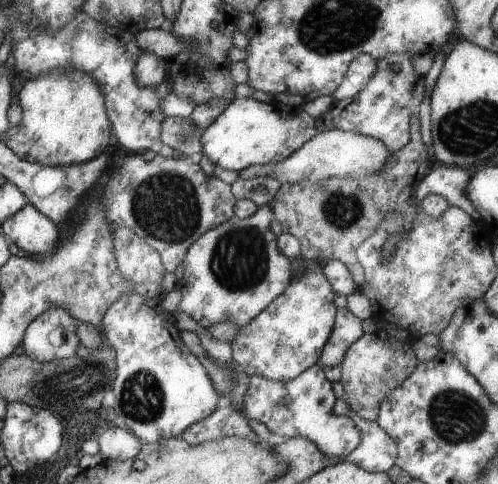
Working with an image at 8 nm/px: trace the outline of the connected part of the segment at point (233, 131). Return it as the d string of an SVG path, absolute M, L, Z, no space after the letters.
M235 97L230 106L204 129L201 136L202 154L215 166L236 170L250 165L272 165L288 158L316 133L320 132L314 117L303 107L293 107L276 101L258 102L248 97Z

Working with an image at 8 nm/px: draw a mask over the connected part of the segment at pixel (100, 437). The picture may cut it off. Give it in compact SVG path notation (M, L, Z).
M92 427L89 435L98 441L99 453L104 461L133 459L143 445L143 442L131 430L123 427L111 427L108 430Z

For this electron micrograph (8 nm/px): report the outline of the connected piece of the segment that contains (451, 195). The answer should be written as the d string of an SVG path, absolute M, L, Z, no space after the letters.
M449 166L434 168L430 174L423 176L417 182L415 197L420 202L430 193L441 194L450 205L460 207L477 223L482 222L476 205L465 192L470 177L470 172L465 168Z

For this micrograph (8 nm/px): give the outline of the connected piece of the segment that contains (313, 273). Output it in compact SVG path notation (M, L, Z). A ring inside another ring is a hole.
M297 256L292 258L296 260L292 274L296 273L296 278L292 278L292 286L288 290L284 289L284 294L280 298L276 297L276 302L256 318L256 322L248 322L247 325L239 327L238 336L230 343L233 362L241 368L250 378L254 375L266 377L275 381L291 381L299 377L306 369L316 365L323 349L331 338L332 329L335 326L336 306L334 306L334 287L328 282L327 275L323 273L323 264L316 259L304 258L304 269L299 269L301 264Z

